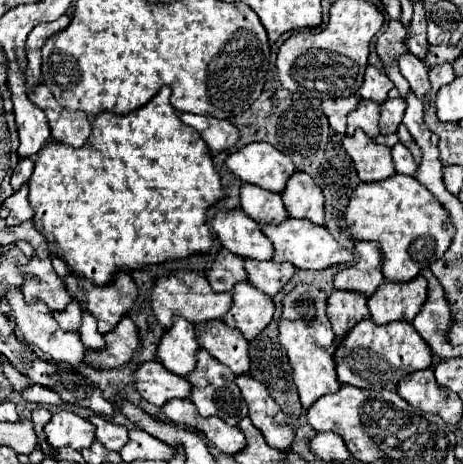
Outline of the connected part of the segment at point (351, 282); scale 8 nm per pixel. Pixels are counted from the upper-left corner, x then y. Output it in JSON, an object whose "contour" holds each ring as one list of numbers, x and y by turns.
{"contour":[[355,242,355,250,359,260,335,276,335,288,369,298,381,284,385,284,381,274,381,252,373,242]]}

